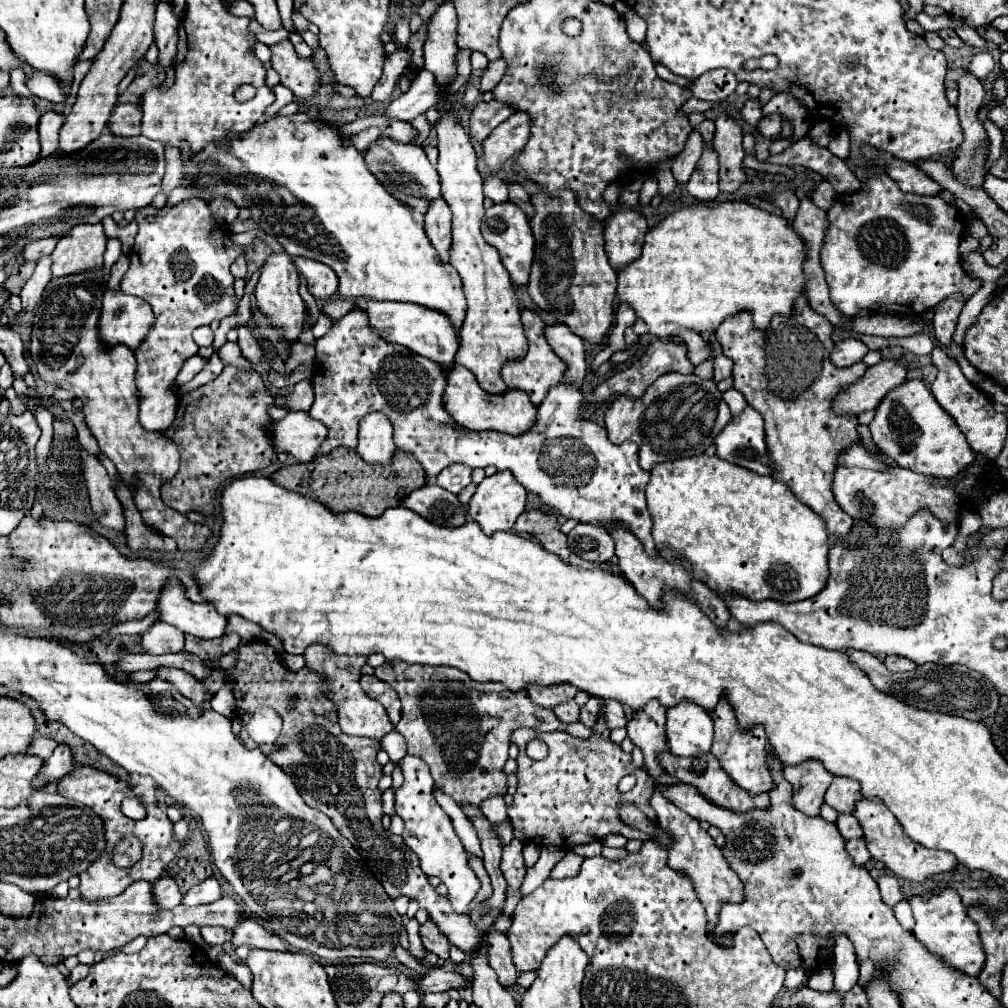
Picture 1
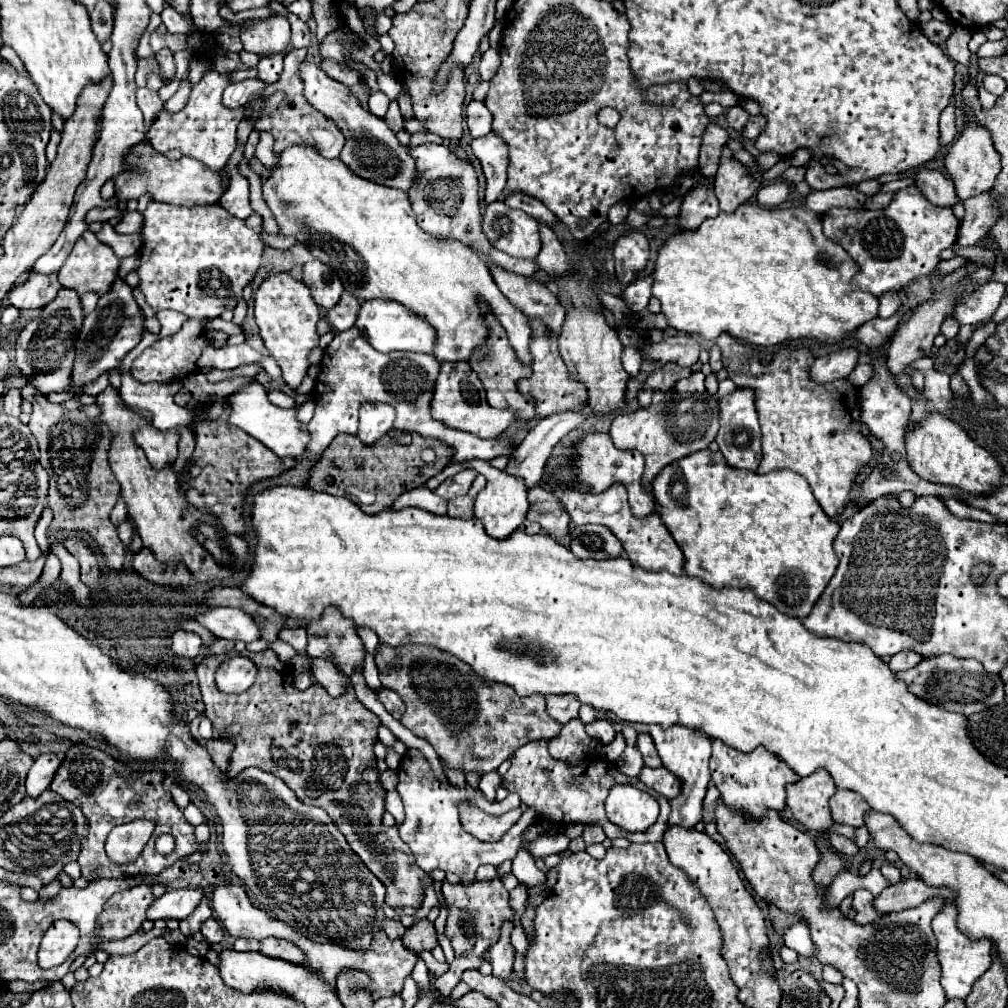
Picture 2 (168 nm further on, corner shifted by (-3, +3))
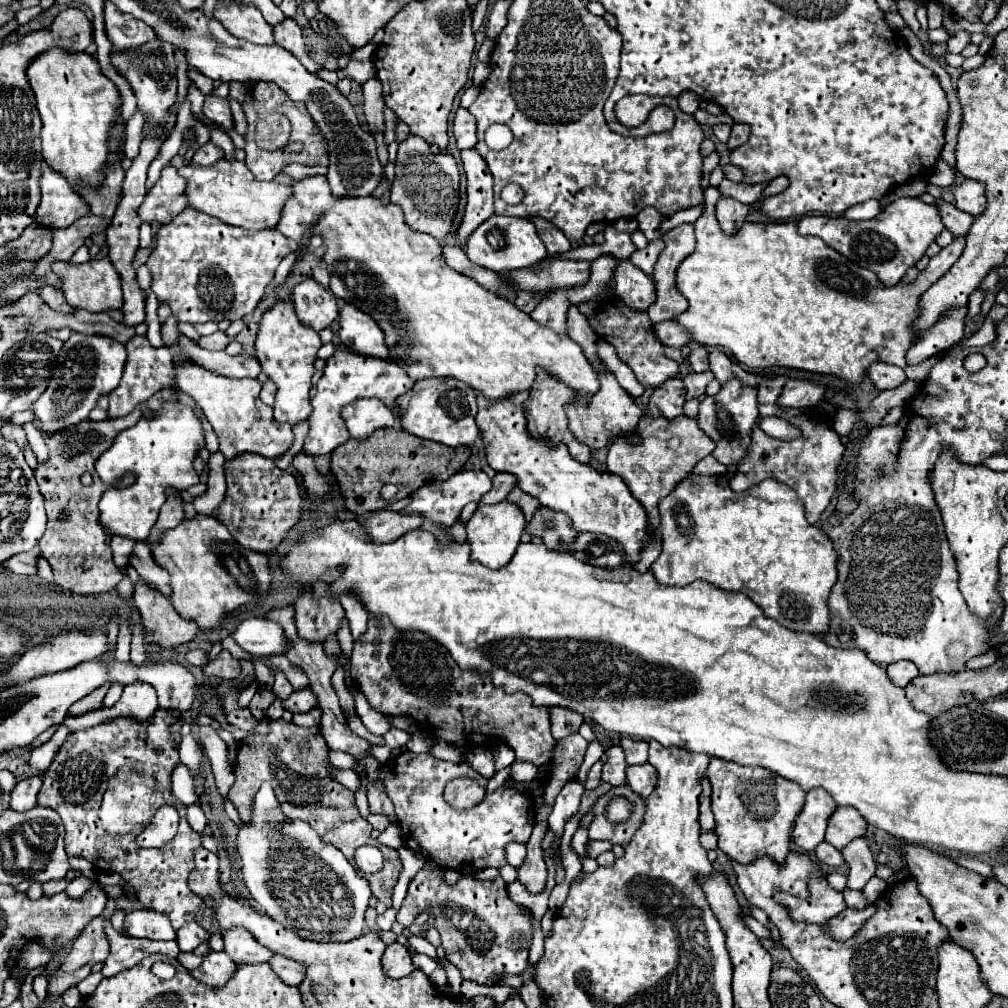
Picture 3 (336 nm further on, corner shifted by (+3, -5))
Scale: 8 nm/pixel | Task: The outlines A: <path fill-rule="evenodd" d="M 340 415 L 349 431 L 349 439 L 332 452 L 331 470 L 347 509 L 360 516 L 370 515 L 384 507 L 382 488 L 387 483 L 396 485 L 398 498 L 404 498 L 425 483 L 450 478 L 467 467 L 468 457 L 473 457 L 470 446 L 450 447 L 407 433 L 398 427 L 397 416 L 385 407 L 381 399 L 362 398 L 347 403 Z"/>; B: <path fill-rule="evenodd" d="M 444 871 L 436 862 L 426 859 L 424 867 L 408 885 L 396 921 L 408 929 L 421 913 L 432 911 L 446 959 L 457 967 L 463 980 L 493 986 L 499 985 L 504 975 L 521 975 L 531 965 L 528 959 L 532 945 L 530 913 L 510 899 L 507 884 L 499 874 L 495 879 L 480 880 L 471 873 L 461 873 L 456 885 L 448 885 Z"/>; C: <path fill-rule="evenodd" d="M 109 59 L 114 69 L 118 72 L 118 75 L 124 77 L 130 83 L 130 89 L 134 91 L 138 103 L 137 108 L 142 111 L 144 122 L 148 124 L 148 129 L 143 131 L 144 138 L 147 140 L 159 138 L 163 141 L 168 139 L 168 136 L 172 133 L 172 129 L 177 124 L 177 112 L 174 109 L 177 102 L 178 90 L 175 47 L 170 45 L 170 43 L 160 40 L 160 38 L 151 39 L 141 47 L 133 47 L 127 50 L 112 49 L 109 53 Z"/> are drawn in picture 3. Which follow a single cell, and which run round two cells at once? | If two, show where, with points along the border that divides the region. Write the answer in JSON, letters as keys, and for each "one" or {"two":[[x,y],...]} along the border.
{"A":{"two":[[397,427],[380,427],[362,439],[349,438]]},"B":"one","C":"one"}

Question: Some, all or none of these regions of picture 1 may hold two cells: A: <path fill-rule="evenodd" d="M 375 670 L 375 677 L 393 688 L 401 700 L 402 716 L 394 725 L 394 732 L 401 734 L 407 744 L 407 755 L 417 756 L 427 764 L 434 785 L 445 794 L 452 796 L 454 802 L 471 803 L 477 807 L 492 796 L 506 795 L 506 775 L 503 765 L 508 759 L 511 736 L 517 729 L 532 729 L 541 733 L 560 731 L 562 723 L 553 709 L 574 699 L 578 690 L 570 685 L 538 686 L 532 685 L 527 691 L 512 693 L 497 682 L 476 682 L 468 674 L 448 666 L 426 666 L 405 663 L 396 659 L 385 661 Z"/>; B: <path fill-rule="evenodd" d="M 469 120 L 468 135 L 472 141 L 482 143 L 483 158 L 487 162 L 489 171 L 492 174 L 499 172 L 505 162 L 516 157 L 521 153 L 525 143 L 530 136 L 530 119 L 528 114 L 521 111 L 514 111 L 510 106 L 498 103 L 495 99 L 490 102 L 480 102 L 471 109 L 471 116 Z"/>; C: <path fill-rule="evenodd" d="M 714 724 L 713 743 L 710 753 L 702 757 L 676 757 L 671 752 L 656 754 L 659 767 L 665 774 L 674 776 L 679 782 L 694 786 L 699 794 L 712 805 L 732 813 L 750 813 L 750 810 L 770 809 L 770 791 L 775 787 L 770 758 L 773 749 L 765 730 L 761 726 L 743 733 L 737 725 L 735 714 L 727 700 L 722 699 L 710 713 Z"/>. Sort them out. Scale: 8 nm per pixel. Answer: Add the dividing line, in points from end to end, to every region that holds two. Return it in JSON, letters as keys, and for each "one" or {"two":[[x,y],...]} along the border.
{"A":{"two":[[526,691],[527,695],[537,705],[552,711]]},"B":{"two":[[514,112],[501,121],[482,140],[482,143]]},"C":{"two":[[710,753],[726,775],[750,795],[754,796],[761,792],[769,793]]}}

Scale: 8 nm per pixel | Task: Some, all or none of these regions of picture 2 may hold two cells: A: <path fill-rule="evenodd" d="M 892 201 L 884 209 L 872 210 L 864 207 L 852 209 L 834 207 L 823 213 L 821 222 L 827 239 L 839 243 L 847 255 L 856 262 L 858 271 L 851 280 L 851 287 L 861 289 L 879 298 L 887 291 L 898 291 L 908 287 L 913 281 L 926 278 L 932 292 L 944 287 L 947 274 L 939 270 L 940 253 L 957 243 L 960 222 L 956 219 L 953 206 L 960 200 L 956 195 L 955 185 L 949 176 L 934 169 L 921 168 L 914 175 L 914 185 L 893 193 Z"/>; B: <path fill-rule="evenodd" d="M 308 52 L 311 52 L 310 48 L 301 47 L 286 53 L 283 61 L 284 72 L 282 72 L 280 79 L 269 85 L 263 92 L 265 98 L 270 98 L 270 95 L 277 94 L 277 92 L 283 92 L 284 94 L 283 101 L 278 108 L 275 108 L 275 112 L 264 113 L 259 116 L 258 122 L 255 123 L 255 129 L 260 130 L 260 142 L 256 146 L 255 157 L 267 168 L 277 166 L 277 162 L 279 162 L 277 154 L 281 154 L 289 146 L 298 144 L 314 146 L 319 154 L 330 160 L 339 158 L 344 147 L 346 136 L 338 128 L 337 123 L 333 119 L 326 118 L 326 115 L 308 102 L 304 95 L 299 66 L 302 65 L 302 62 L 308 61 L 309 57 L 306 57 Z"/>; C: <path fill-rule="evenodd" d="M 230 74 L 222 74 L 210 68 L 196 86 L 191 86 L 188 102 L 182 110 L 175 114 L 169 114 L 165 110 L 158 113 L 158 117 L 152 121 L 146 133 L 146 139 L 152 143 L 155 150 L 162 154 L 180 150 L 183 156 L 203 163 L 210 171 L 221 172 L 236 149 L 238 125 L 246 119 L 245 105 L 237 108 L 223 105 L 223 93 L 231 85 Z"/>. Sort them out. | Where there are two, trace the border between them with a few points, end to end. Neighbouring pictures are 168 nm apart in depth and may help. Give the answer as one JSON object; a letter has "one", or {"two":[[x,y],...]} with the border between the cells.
{"A":{"two":[[914,184],[919,192],[934,204],[952,207]]},"B":{"two":[[260,131],[262,129],[268,131],[273,136],[272,148],[276,154]]},"C":"one"}

